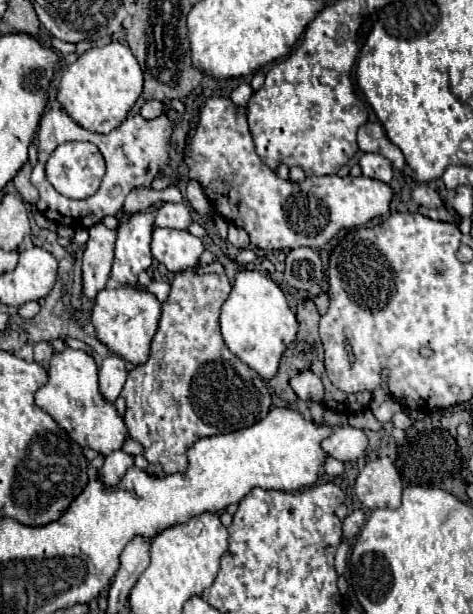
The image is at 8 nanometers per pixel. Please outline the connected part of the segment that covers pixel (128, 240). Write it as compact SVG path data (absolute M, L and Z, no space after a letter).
M160 202L140 210L130 222L120 224L118 238L116 238L116 254L110 272L110 280L116 284L130 284L138 282L138 274L152 266L152 252L150 240L154 230L154 216L160 208Z

